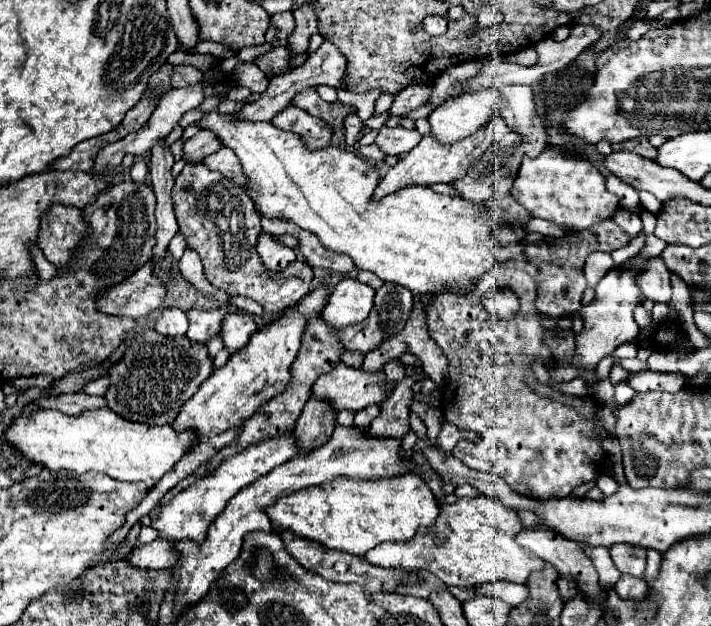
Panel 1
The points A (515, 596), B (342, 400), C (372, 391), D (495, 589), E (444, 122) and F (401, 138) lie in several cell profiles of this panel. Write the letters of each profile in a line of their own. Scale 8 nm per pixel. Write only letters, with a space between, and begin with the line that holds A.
A D
B C
E
F

